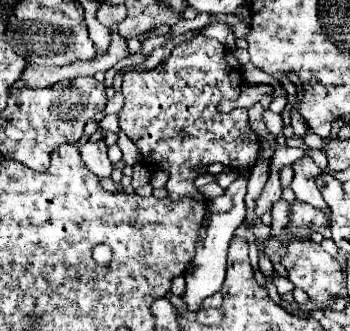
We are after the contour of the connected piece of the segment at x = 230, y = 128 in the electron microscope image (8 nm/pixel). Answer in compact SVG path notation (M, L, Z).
M194 36L186 42L180 42L164 64L156 66L146 74L132 74L130 70L126 70L122 74L122 80L124 80L122 82L124 106L118 112L120 130L140 148L144 160L170 172L166 190L172 200L178 200L182 196L194 196L196 200L202 200L198 188L194 186L196 174L192 172L196 166L208 166L212 162L220 162L230 168L246 168L246 166L250 168L256 162L260 152L260 142L258 142L258 134L248 124L246 110L234 108L228 114L218 110L220 100L224 98L236 100L240 96L240 86L242 86L240 62L218 40Z

